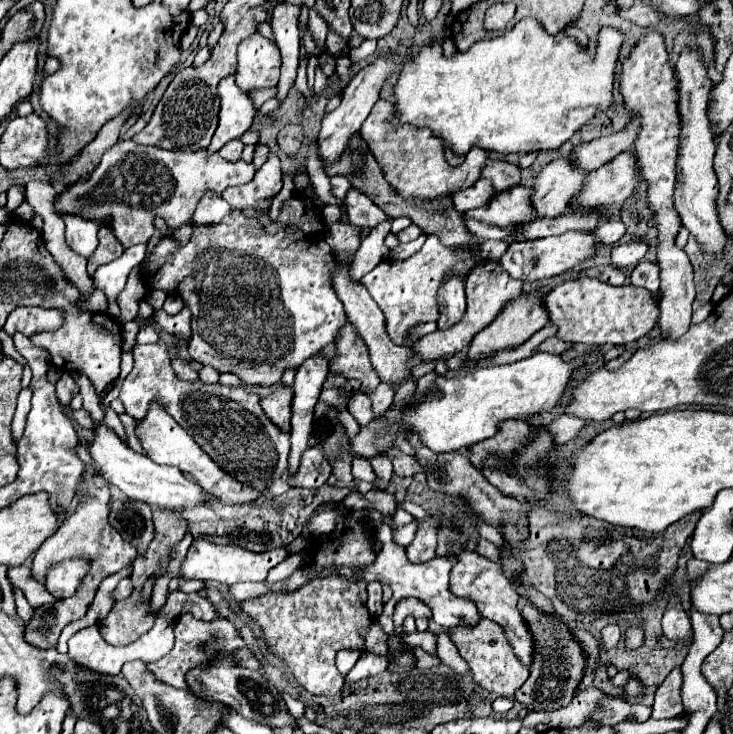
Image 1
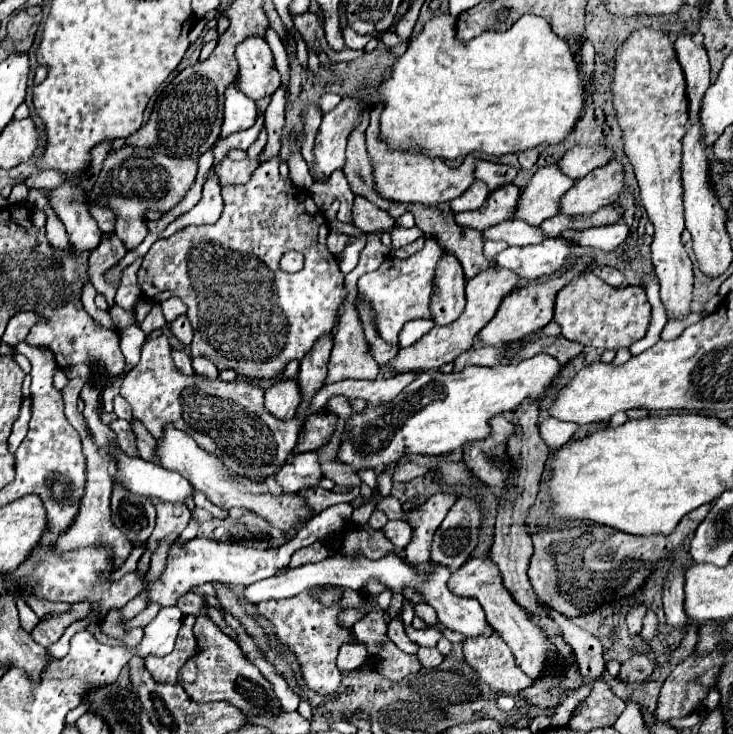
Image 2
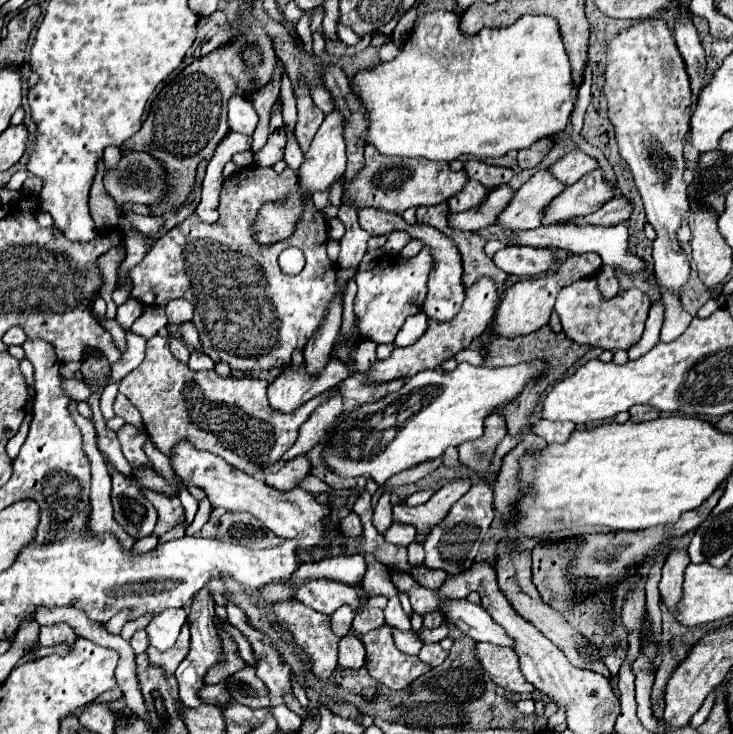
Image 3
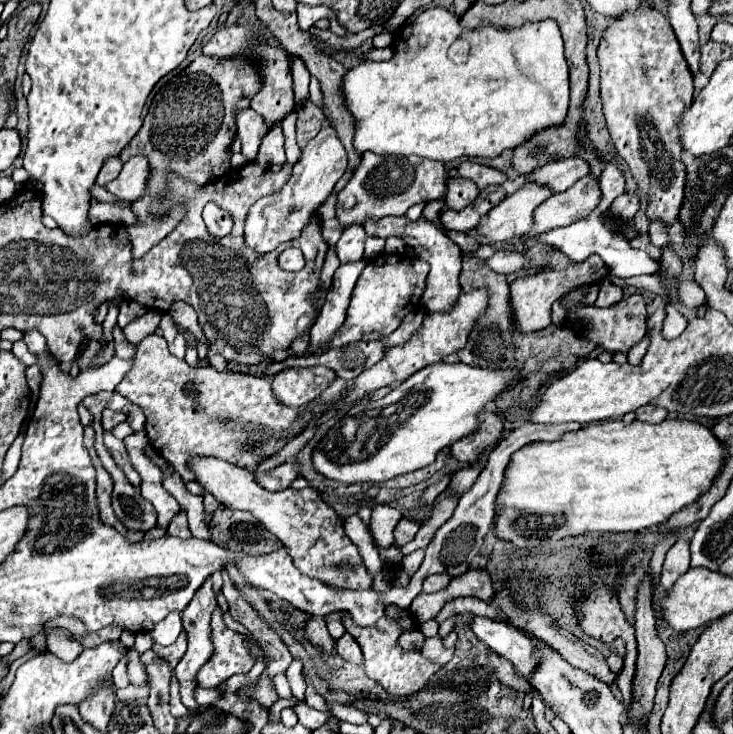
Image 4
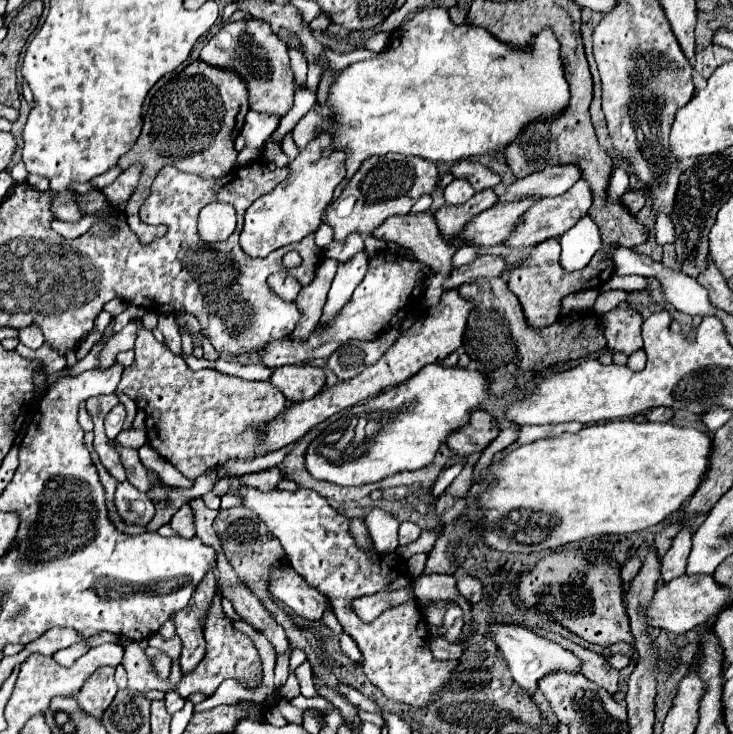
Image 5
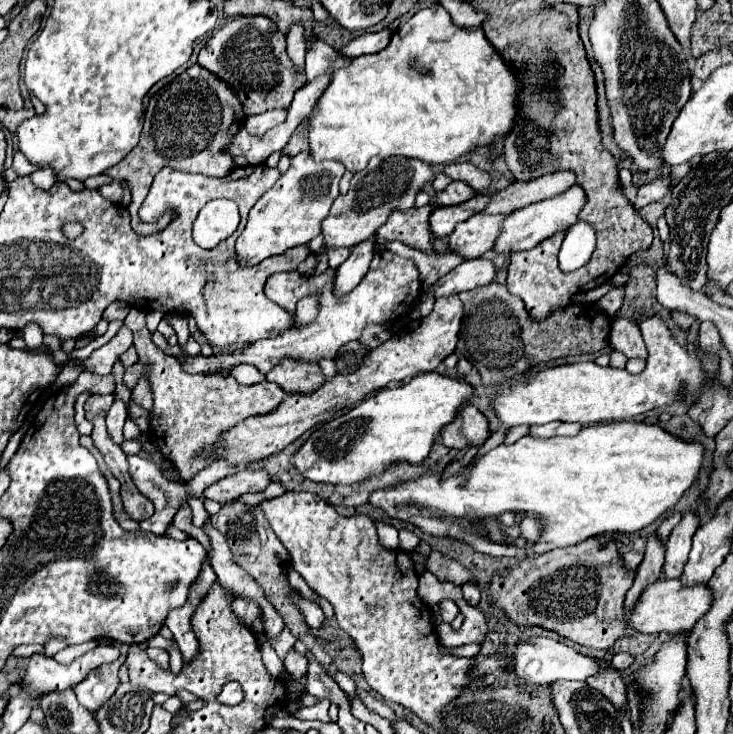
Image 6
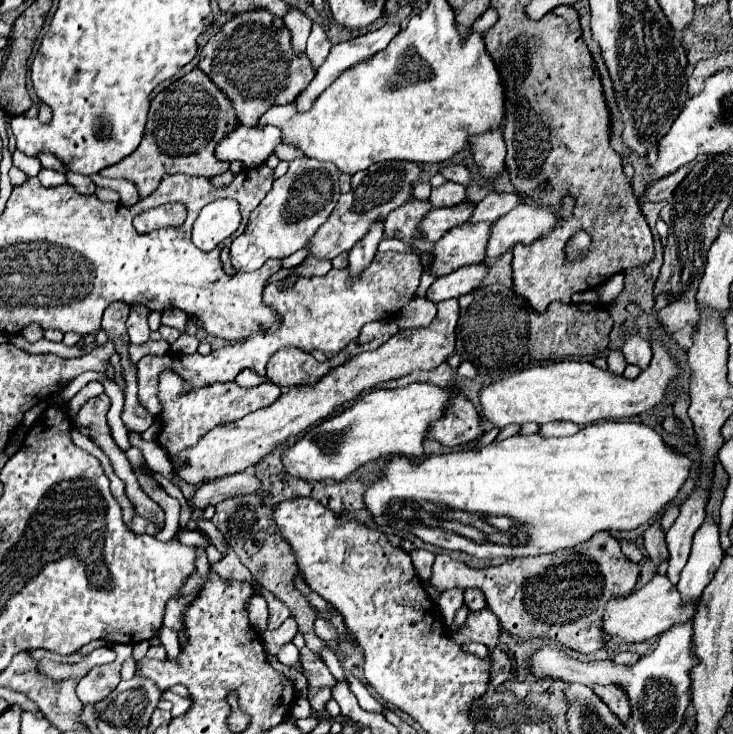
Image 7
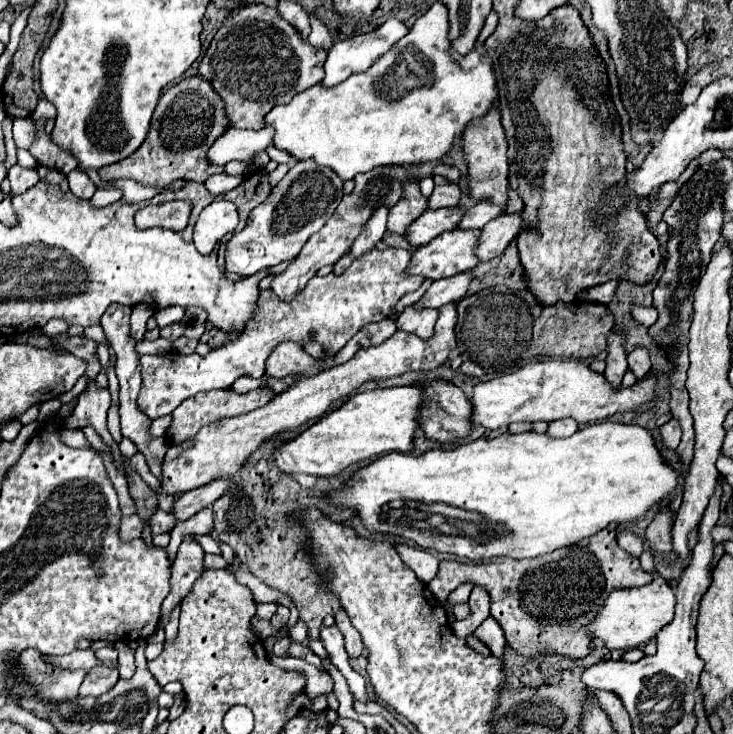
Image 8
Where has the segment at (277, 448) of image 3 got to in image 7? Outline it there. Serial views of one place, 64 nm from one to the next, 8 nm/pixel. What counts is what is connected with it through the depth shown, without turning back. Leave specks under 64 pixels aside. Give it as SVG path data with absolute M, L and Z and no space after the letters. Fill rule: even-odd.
M132 306L130 316L126 320L126 330L130 336L132 344L146 344L150 340L150 328L148 328L148 318L150 310L142 308L142 306ZM164 370L158 378L158 398L162 412L156 418L162 426L156 436L156 444L162 446L170 458L176 458L184 448L198 444L198 440L202 440L212 428L236 422L260 408L268 408L282 394L282 390L272 382L264 382L254 388L240 388L236 382L216 382L204 388L190 388L188 392L184 392L184 388L186 380L174 370Z

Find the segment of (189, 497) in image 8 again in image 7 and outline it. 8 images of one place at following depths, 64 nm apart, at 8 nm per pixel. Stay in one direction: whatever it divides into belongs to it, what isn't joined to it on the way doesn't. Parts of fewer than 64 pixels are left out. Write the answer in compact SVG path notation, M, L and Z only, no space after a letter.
M252 472L230 474L230 476L216 478L212 482L198 486L192 504L196 504L198 508L206 508L208 504L220 504L228 498L236 498L236 496L242 496L242 494L256 492L260 486L262 486L262 482Z

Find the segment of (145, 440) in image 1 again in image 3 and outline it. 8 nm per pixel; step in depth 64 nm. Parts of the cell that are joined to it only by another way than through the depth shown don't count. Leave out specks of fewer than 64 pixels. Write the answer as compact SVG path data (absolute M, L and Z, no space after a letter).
M180 440L174 444L170 450L170 464L174 472L188 484L194 484L202 488L212 502L214 508L224 508L224 510L238 510L238 512L250 512L258 520L264 522L266 528L270 528L274 534L282 538L296 538L298 540L298 560L300 562L314 562L310 556L310 550L314 546L328 546L330 552L328 556L342 554L340 544L342 544L342 532L326 532L322 528L322 518L328 516L330 508L318 504L312 494L308 494L302 488L294 488L290 492L280 492L270 488L266 482L256 480L252 476L246 476L244 472L238 472L236 468L230 468L220 456L214 456L210 452L200 452L192 446L188 440Z

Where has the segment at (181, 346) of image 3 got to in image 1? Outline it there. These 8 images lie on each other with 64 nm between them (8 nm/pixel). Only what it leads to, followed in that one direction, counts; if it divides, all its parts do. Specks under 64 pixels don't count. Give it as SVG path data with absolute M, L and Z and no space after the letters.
M176 358L176 360L172 362L172 368L174 368L174 372L176 372L176 376L178 376L180 380L186 380L186 382L196 382L196 380L198 380L198 372L194 372L194 370L188 366L188 362L184 362L184 360L180 360L180 358Z

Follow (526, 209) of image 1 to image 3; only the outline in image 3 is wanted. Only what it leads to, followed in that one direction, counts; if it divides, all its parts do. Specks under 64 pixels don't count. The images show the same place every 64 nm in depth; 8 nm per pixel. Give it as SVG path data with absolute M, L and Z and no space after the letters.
M502 184L490 190L486 194L486 200L478 208L450 214L450 226L458 230L470 230L470 232L484 230L496 224L498 216L504 212L504 208L510 204L512 198L514 198L514 190L508 184Z

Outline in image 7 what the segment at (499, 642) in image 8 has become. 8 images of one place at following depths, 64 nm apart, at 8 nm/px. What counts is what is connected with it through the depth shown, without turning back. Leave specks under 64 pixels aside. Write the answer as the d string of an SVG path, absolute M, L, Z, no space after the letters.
M490 608L484 610L468 610L468 618L459 632L450 629L447 631L448 638L454 640L454 644L466 644L466 642L482 642L488 648L498 642L498 618L490 612Z

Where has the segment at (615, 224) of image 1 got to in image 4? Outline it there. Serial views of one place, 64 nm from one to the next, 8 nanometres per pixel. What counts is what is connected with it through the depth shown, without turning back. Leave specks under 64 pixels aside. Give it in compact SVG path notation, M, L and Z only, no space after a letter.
M592 212L588 218L578 220L578 222L570 224L570 226L554 228L554 230L548 230L548 232L538 234L538 236L536 236L536 242L538 242L538 244L548 244L548 246L552 246L552 248L562 250L562 252L564 252L570 260L574 260L574 262L582 262L582 260L586 260L588 256L598 254L598 256L606 262L608 270L610 270L614 276L618 276L618 278L630 278L630 276L638 276L638 274L656 274L656 270L658 270L658 262L656 262L656 260L652 260L646 252L640 252L640 250L630 248L628 238L626 238L622 232L618 232L618 228L616 228L616 230L610 228L610 226L606 228L606 226L598 220L598 214L594 214L594 212Z

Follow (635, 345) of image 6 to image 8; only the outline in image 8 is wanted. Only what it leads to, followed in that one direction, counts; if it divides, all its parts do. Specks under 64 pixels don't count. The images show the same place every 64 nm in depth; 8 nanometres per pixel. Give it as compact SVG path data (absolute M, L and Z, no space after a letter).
M642 346L634 348L630 354L628 354L628 368L636 374L636 378L644 378L650 368L652 368L652 362L650 362L650 352Z

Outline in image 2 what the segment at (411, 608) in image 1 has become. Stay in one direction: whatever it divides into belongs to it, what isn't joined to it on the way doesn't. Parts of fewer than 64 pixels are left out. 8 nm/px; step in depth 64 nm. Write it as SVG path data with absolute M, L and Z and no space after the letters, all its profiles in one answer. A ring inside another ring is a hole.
M412 603L412 605L412 608L414 608L414 614L420 616L428 626L434 626L434 624L436 624L436 612L434 612L434 608L430 608L430 605L426 603ZM398 614L398 617L390 621L387 627L388 637L402 651L408 654L415 655L417 653L419 646L414 644L411 640L409 640L401 620L402 616Z

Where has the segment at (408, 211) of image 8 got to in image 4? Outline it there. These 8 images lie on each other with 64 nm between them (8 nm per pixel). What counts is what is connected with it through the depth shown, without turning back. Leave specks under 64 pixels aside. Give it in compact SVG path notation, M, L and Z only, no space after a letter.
M386 216L380 220L368 218L368 220L364 220L362 226L364 226L368 236L380 236L380 238L400 236L400 238L404 238L406 244L412 246L416 250L416 254L422 256L430 264L430 272L426 278L426 292L422 296L422 304L424 304L426 312L446 314L454 308L454 304L458 302L458 296L462 294L462 288L458 282L458 276L462 272L462 256L460 256L460 248L448 236L444 236L444 232L438 226L434 226L422 218L418 218L416 222L410 222L406 216L402 216L402 218L400 216Z

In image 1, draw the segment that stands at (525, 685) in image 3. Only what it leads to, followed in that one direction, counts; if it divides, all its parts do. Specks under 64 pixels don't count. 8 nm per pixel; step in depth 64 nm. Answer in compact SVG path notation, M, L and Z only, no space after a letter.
M480 618L472 626L450 628L450 640L456 644L460 656L468 662L474 682L490 694L512 698L516 694L516 690L526 682L526 676L530 674L530 670L514 654L512 644L506 638L506 630L500 624L496 624L494 620Z

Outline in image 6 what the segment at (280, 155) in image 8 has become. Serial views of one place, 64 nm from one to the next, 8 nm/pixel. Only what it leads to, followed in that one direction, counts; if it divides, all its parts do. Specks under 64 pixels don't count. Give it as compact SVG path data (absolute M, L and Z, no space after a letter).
M304 120L304 122L294 130L294 134L290 136L290 140L288 140L286 148L282 150L282 154L296 156L298 152L308 150L308 138L306 138L306 134L308 134L308 124L306 124L306 120Z

